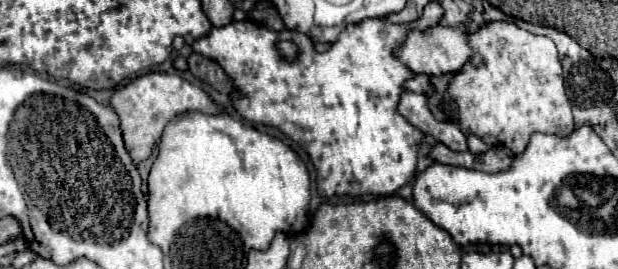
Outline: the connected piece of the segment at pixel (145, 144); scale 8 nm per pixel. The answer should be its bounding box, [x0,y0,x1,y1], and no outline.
[111,72,221,162]

